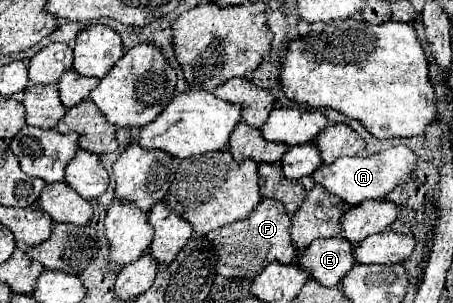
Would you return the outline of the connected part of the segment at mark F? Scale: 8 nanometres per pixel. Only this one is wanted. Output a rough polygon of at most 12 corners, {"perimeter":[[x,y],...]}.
{"perimeter":[[277,199],[225,225],[217,277],[255,279],[291,263],[291,215]]}

